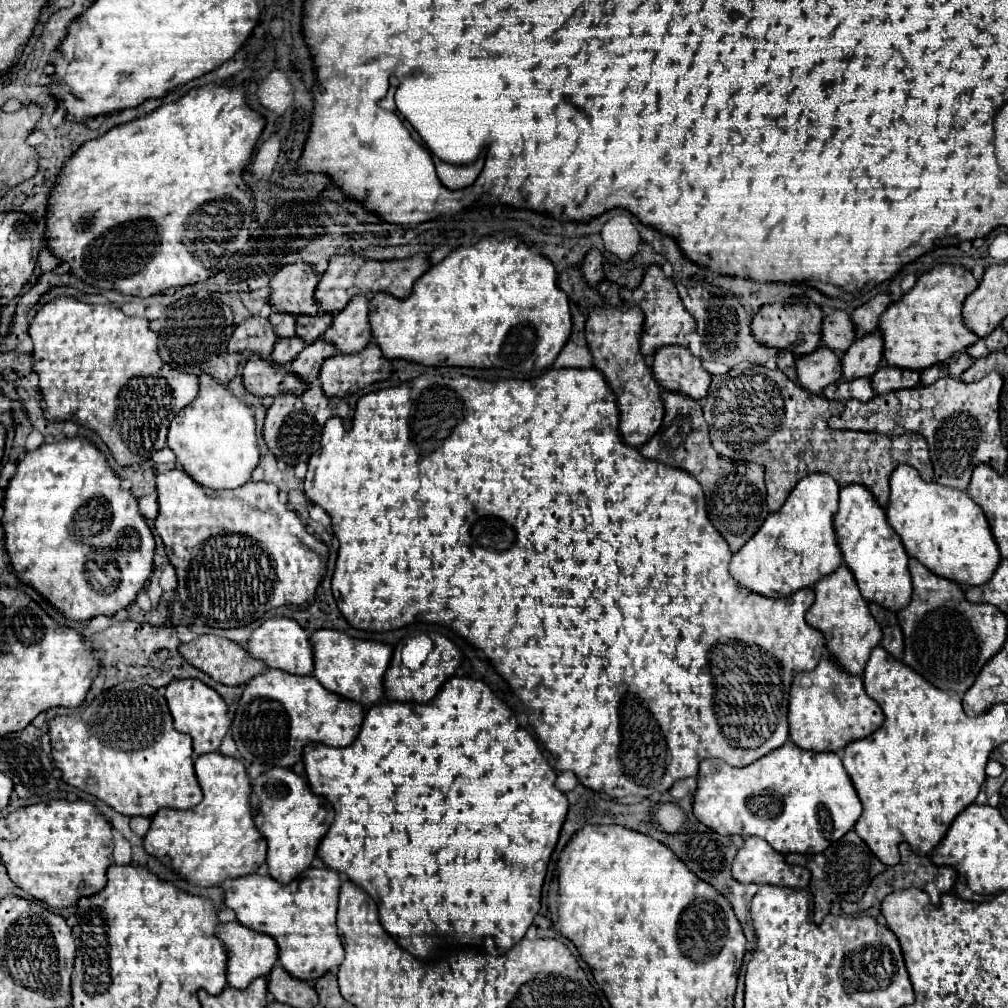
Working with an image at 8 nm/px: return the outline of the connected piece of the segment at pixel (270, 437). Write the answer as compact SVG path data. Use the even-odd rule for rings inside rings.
M311 386L305 394L283 394L273 400L273 404L267 410L263 438L269 446L269 450L277 456L281 464L293 466L301 460L309 460L309 456L319 448L319 432L323 430L325 422L331 416L341 416L347 426L351 426L351 408L343 398L329 398L321 386Z

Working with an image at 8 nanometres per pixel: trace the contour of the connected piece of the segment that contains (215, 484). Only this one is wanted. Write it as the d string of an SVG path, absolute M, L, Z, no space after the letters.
M209 374L199 376L197 398L171 422L167 446L175 452L177 462L193 480L217 490L243 486L261 458L253 408Z

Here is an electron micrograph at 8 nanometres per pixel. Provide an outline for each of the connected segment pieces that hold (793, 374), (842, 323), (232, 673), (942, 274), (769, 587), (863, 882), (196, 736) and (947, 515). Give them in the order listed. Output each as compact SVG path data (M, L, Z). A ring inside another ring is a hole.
M781 350L777 354L777 366L793 380L797 382L797 370L795 370L795 354L789 350Z
M829 310L823 316L821 342L835 352L845 352L855 340L855 324L845 310Z
M197 636L195 640L181 644L179 652L181 652L181 656L185 656L185 660L189 660L189 664L193 664L195 668L201 668L213 680L217 680L221 684L229 684L229 686L245 684L253 676L257 676L265 670L265 664L261 664L261 660L253 658L241 644L227 640L227 638L219 638L219 636Z
M937 264L933 270L919 276L917 284L899 300L893 302L879 320L879 328L885 342L883 358L897 368L925 370L937 362L947 360L955 352L963 352L975 344L979 336L963 320L963 300L977 288L977 280L971 270L955 264Z
M813 472L801 478L781 510L769 514L753 538L733 554L733 578L751 592L769 598L785 598L835 572L843 564L843 554L833 526L837 506L839 486L829 474Z
M855 830L847 832L839 842L831 844L825 852L809 854L809 856L803 856L803 854L787 854L785 860L789 864L801 864L801 866L805 864L809 868L809 872L811 872L811 884L809 884L809 888L811 888L811 892L815 896L815 918L813 918L815 924L821 924L821 920L839 902L857 904L863 898L869 882L877 874L881 874L885 870L885 864L879 862L871 854L869 846L857 836Z
M173 680L173 684L165 686L165 698L171 710L175 728L193 738L195 754L213 752L221 746L221 740L225 738L231 726L231 718L229 718L225 700L213 688L209 688L201 680Z
M905 464L893 470L889 484L891 484L891 496L887 504L887 518L889 518L889 524L895 528L895 532L901 536L909 556L917 558L937 576L951 578L953 582L959 582L963 586L981 586L985 584L985 580L993 576L1001 560L1001 554L983 510L971 500L971 496L965 490L949 488L937 482L925 482L915 468L909 468Z

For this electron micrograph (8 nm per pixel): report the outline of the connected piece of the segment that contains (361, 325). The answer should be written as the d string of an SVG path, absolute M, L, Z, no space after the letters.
M363 294L353 296L353 300L333 316L333 324L325 332L325 340L333 342L345 354L363 350L371 338L369 300Z

